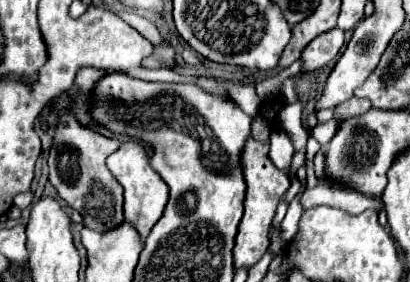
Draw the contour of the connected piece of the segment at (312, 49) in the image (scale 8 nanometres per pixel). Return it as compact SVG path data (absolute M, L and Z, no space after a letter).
M336 27L332 31L326 31L312 39L312 43L302 51L302 69L300 73L312 73L322 67L326 67L342 49L344 45L344 33Z

